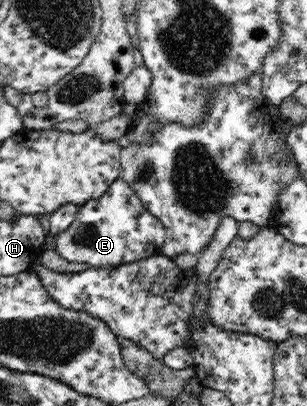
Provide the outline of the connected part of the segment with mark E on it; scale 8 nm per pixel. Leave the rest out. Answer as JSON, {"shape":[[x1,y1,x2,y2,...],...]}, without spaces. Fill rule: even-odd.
{"shape":[[118,177,114,183,110,184,104,195,99,196,98,199,89,199,84,205,78,207,75,220,68,226,68,229,55,236,54,251,71,263,88,263,91,268,118,267,161,254,165,243,165,231,164,224,149,211,145,211,134,190,128,187,121,177]]}

